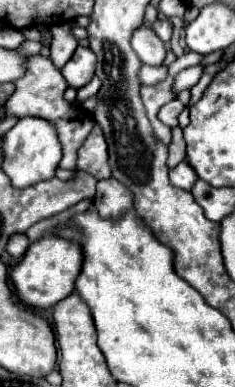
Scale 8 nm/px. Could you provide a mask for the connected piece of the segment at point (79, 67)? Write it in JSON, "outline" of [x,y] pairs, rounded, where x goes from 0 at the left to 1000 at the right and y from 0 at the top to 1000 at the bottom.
{"outline":[[[332,119],[315,145],[264,176],[264,196],[281,202],[289,222],[349,227],[357,217],[374,217],[391,207],[400,171],[409,171],[400,134],[383,134],[383,124],[366,124],[366,119]]]}

